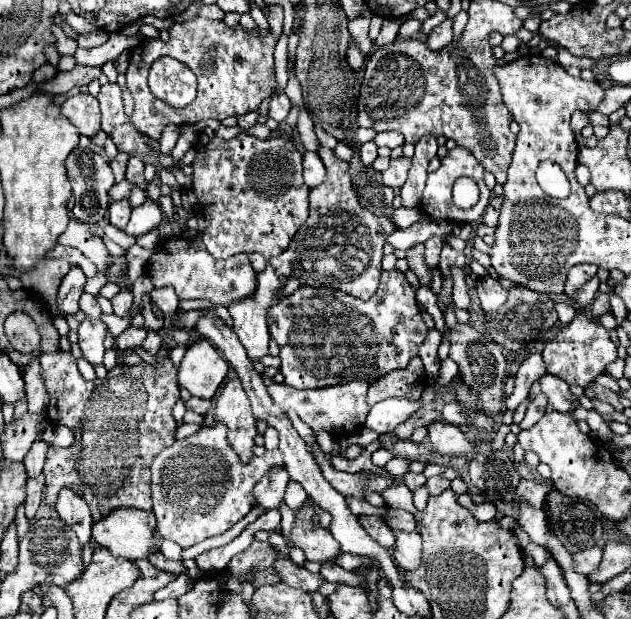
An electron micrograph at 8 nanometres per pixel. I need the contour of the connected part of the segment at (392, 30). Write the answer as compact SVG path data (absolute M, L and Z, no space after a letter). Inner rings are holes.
M400 18L384 19L380 29L380 35L376 37L374 43L378 45L378 47L383 47L388 45L388 43L392 43L392 41L396 39L396 35L398 35L400 25L402 25Z

